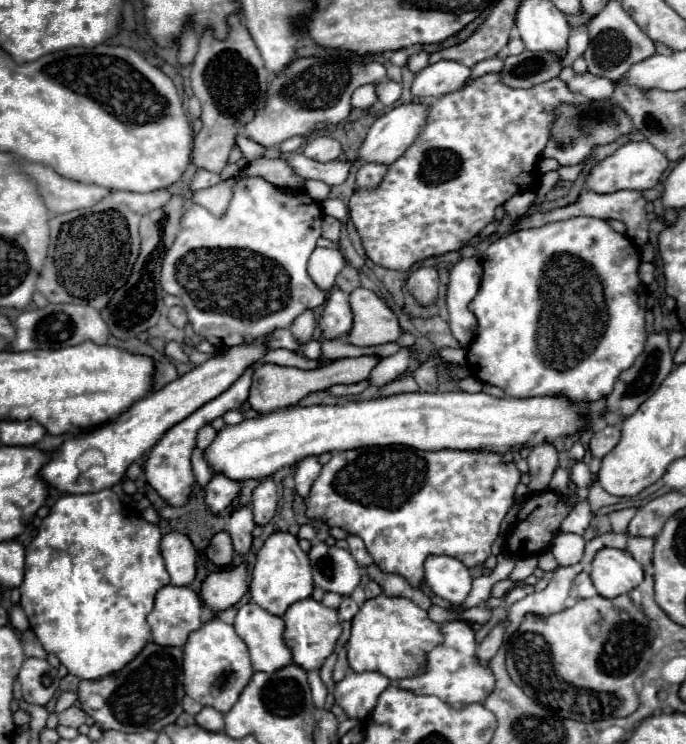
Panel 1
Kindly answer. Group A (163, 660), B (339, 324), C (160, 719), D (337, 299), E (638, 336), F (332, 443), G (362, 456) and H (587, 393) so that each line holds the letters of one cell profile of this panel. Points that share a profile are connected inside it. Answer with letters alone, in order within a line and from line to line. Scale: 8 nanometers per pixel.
A C
B D
E H
F
G

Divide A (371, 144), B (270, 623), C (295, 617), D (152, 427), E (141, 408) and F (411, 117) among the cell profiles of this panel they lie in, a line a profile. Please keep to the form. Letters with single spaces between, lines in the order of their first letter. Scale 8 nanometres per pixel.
A F
B
C
D E

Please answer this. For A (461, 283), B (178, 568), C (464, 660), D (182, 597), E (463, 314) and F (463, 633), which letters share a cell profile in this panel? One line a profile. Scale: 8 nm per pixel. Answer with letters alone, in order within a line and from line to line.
A E
B
C F
D

